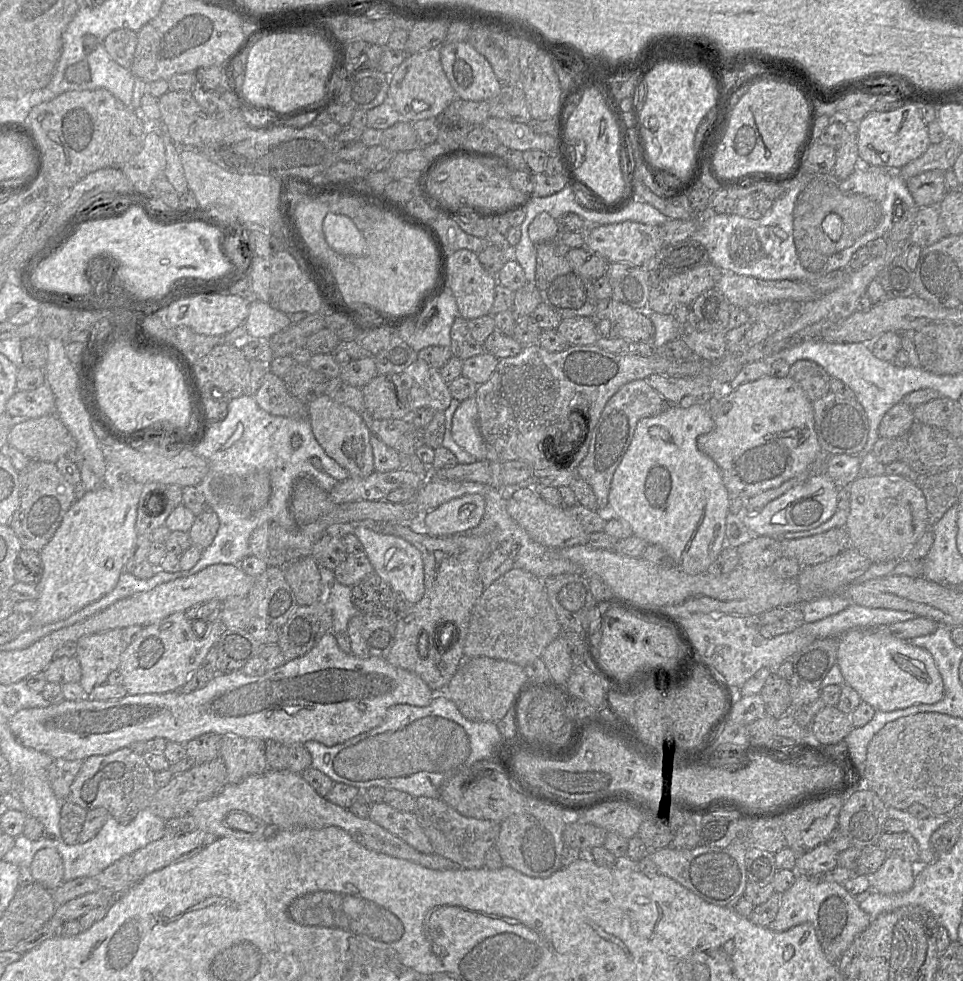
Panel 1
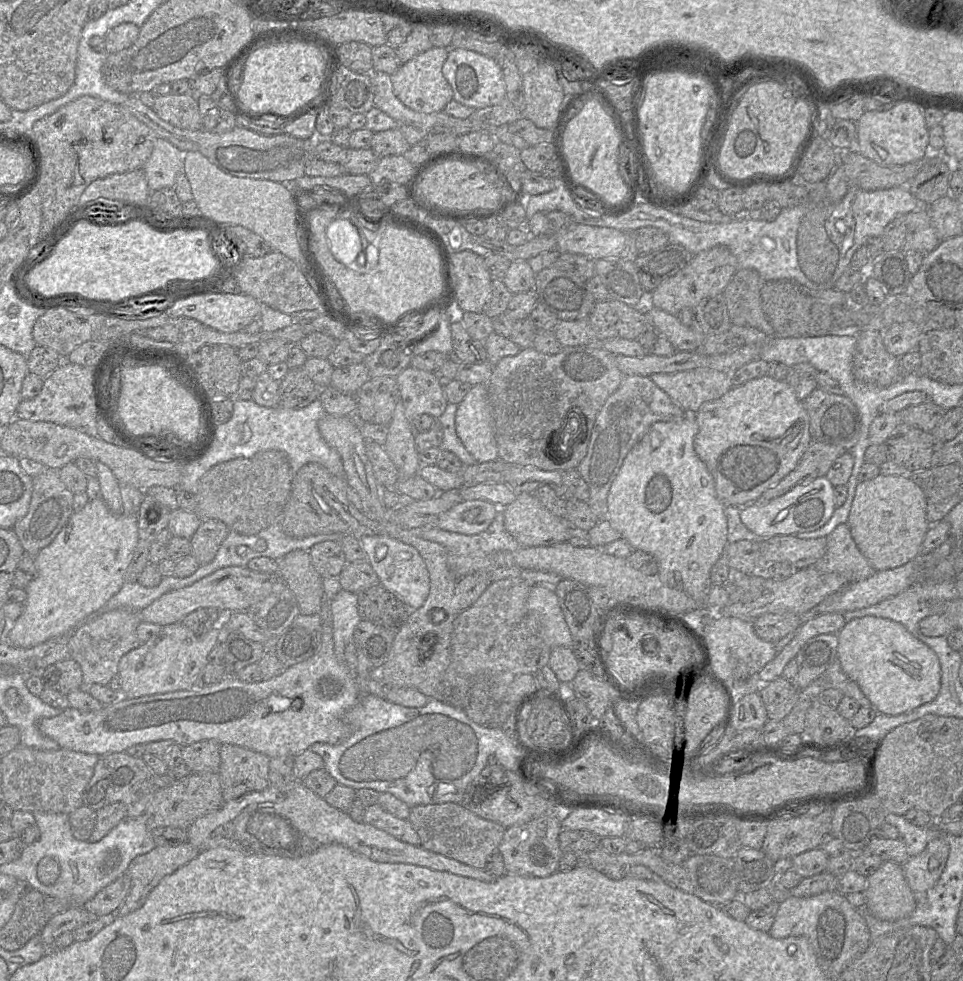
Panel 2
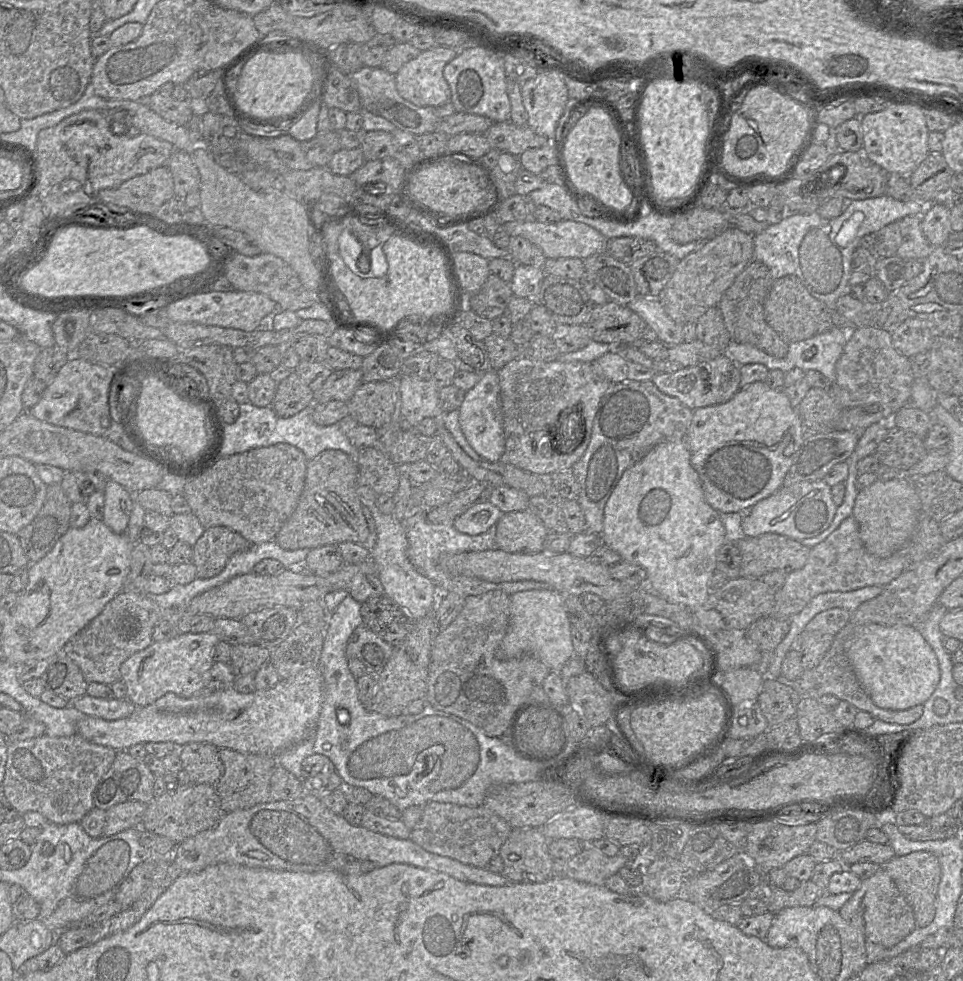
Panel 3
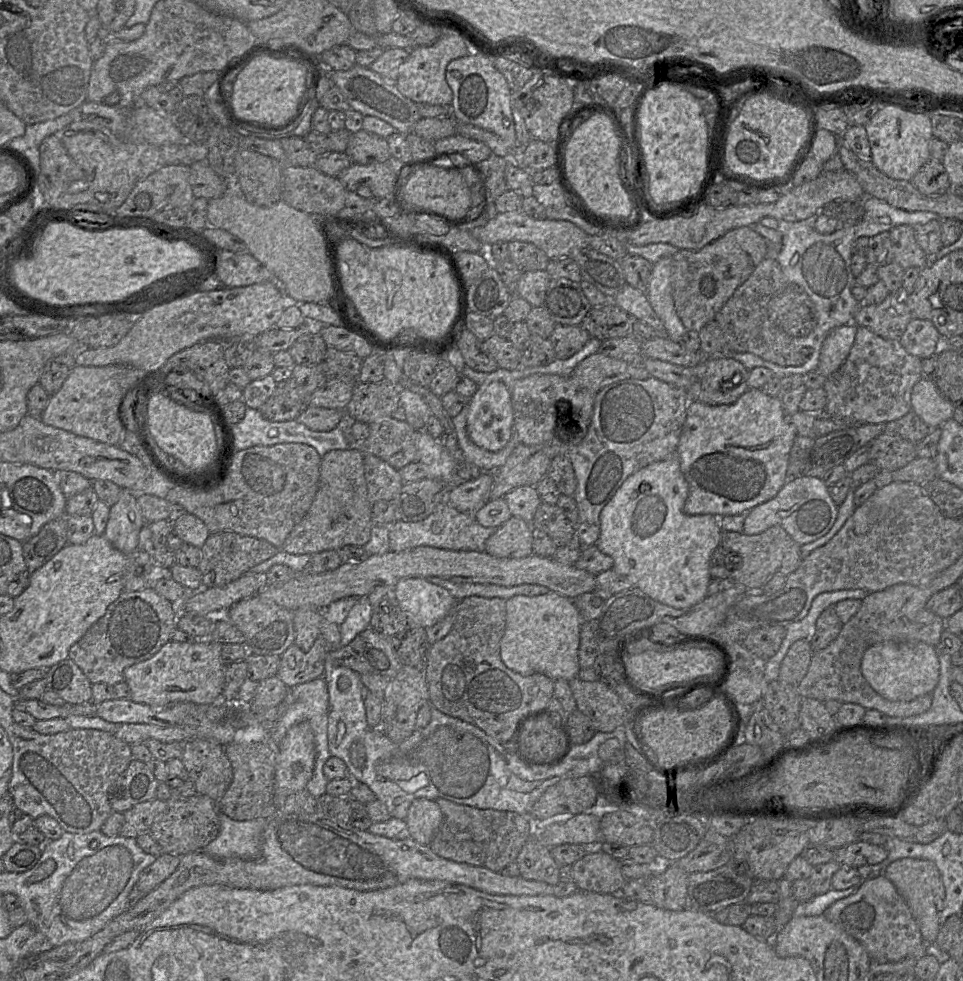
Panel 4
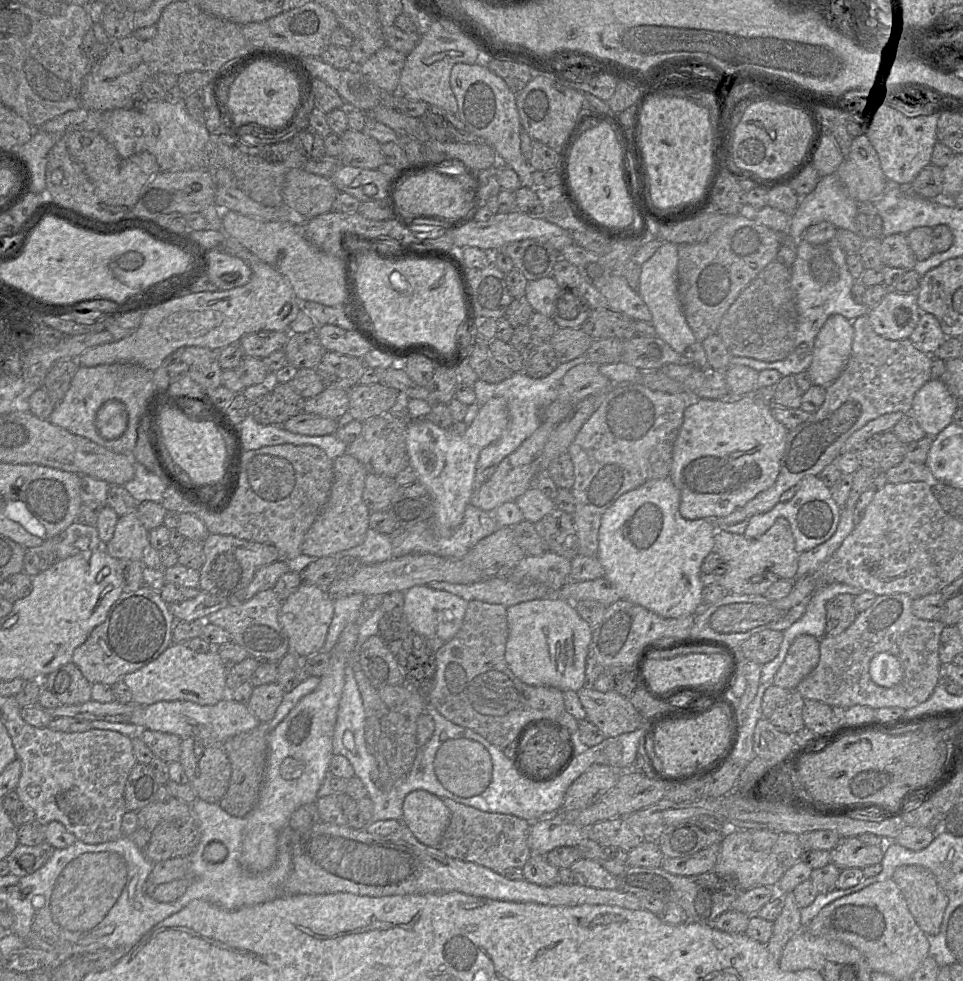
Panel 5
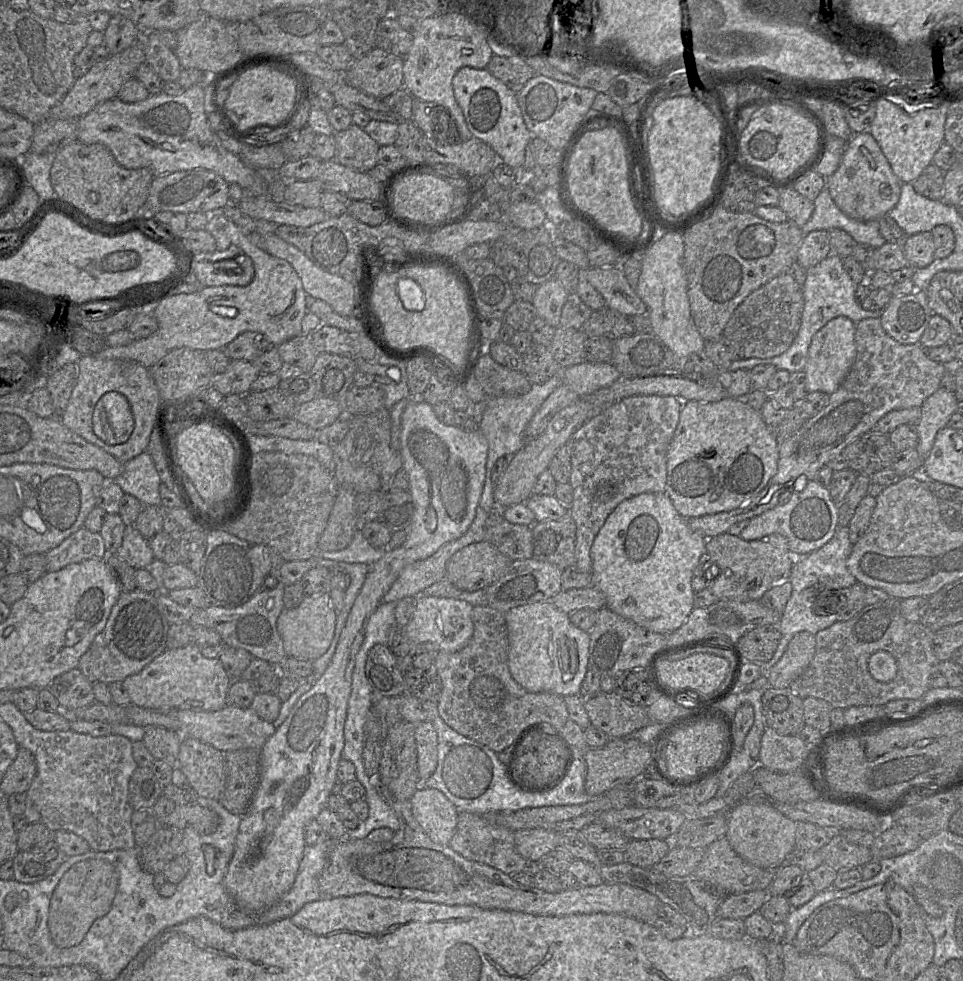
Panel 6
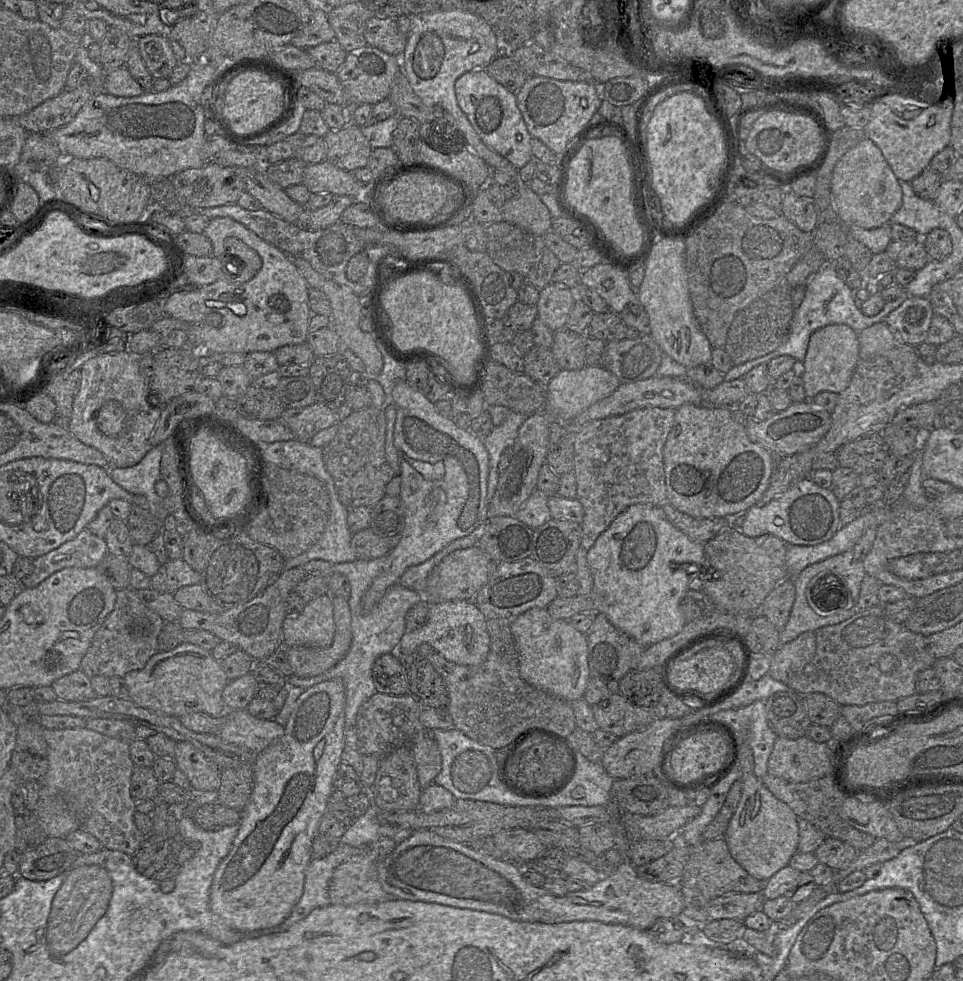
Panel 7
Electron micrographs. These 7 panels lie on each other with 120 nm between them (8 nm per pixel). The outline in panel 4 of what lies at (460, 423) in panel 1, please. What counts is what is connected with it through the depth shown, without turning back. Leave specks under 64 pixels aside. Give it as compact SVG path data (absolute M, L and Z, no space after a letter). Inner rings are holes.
M499 381L479 385L467 404L466 431L470 440L491 452L501 450L512 436L513 407L509 386Z

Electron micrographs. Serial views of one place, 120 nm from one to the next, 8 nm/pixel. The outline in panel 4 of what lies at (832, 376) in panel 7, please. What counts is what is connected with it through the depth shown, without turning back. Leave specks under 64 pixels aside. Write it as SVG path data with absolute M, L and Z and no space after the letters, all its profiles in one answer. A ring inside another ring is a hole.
M854 323L833 329L824 340L815 372L827 378L845 362L855 340Z

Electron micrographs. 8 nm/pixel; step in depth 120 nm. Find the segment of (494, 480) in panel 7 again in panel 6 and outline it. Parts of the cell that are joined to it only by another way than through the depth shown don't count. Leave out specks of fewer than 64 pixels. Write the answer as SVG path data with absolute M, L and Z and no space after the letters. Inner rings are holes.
M562 371L543 384L532 384L531 389L521 396L487 398L487 406L480 422L480 431L488 441L486 476L479 506L489 514L497 511L493 497L492 468L505 455L514 455L526 444L526 427L548 396L562 383Z

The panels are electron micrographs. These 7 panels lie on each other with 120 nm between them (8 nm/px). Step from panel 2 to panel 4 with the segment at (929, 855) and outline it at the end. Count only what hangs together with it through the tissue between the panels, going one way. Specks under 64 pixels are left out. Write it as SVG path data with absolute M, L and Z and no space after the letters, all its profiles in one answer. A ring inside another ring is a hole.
M903 858L890 863L883 872L905 900L917 922L925 943L933 943L938 935L940 924L938 914L943 908L945 888L936 865L929 860Z

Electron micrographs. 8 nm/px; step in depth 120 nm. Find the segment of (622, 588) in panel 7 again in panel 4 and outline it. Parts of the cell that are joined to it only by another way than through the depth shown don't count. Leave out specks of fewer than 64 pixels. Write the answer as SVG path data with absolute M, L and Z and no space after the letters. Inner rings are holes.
M676 455L670 456L668 459L649 464L648 466L638 470L630 475L616 491L611 500L604 506L600 513L600 534L596 546L598 549L610 556L614 560L613 569L619 574L627 576L632 581L634 587L639 588L651 599L662 604L671 606L676 609L686 609L700 603L708 594L707 588L711 580L710 576L710 558L712 552L720 546L721 529L719 527L720 515L687 515L683 512L685 501L689 494L688 483L680 469L680 463Z

